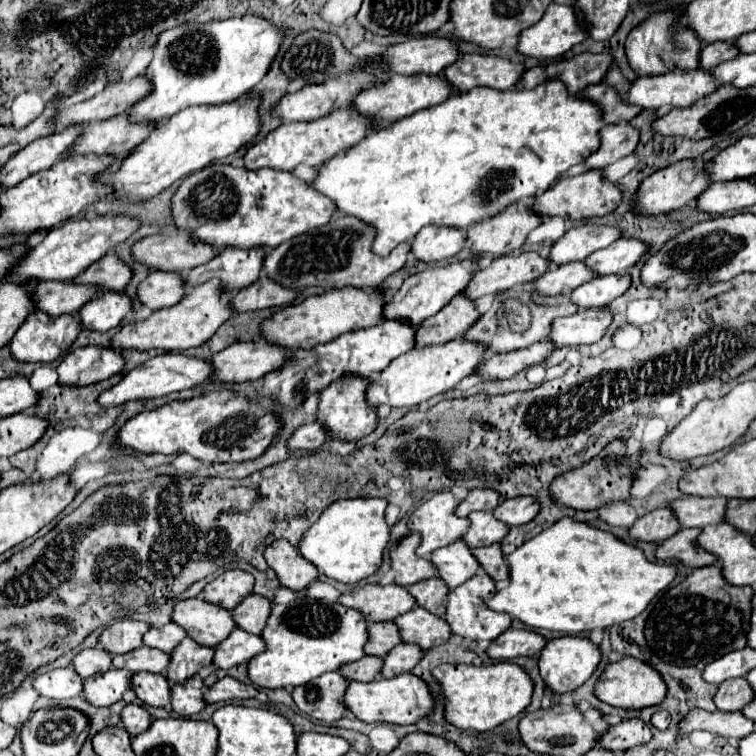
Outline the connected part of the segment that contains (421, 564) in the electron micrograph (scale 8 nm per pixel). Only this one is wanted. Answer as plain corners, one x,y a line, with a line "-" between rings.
409,533
407,537
403,537
399,543
391,545
391,549
389,549
391,569
397,573
395,583
401,587
409,587
413,583
419,583
419,581
425,581
425,579
437,575
435,567
427,559
421,559
415,555
419,541
421,539
417,533

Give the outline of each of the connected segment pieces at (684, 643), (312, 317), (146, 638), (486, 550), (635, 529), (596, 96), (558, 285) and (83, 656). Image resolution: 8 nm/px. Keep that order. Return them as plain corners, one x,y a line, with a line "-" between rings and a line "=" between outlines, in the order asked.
715,565
693,569
653,605
645,621
647,645
665,663
705,667
725,653
747,647
751,597
751,587
729,585
=
379,289
327,291
323,295
317,295
317,297
307,297
303,303
295,303
295,305
289,305
285,309
279,309
273,317
263,321
261,333
267,337
267,341
275,341
275,343
285,345
289,349
311,349
319,343
333,341
335,337
339,337
347,331
377,325
383,319
381,317
383,307
385,307
385,293
=
167,623
163,627
151,627
145,635
143,635
143,645
153,647
153,649
161,649
165,653
173,651
179,641
185,637
185,631
175,625
175,623
=
493,543
489,547
477,547
473,549
473,555
477,557
477,563
481,569
493,577
493,581
505,581
509,579
509,567
505,563
505,555
501,553
499,543
=
655,509
639,517
629,527
629,537
635,541
665,541
681,529
671,509
=
597,83
597,85
589,85
583,95
591,101
597,101
603,109
603,119
605,123
627,123
631,121
633,117
637,117
643,109
641,107
635,107
635,105
629,105
625,103
617,89
613,89
611,85
605,85
605,83
=
573,261
573,265
551,267
543,277
535,281
535,289
543,295
557,295
557,293
567,295
581,283
587,283
595,277
597,275
583,261
=
83,649
73,657
73,669
83,677
91,677
97,673
105,673
111,667
111,653
105,653
103,649

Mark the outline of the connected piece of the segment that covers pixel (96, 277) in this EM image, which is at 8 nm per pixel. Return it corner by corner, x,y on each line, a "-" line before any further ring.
107,253
103,259
95,261
89,269
85,269
79,277
75,277
75,283
95,283
103,285
105,289
121,291
131,281
133,271
127,263
123,263
117,253

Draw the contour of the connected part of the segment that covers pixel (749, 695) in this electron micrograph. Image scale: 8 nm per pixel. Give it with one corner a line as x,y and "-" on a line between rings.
745,679
723,681
713,697
719,711
741,711
753,699
753,689

